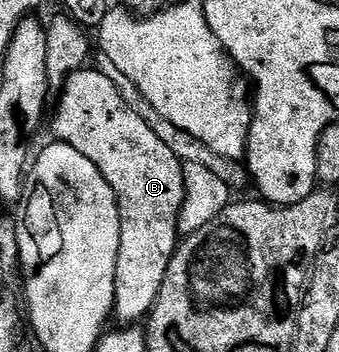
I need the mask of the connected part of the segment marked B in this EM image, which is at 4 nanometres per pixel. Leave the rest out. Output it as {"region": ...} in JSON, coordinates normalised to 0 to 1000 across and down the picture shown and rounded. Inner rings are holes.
{"region":[[[245,196],[221,205],[195,224],[177,267],[171,318],[159,327],[159,372],[168,403],[212,412],[233,435],[248,435],[283,480],[330,526],[330,548],[342,548],[342,571],[354,594],[360,636],[354,639],[354,707],[342,730],[342,832],[336,835],[333,903],[351,906],[360,923],[395,923],[428,909],[454,881],[472,821],[484,810],[484,787],[496,776],[496,753],[513,716],[525,710],[531,659],[525,619],[537,602],[543,571],[540,460],[437,366],[437,344],[401,332],[389,310],[354,276],[354,253],[307,219],[286,196]]]}

